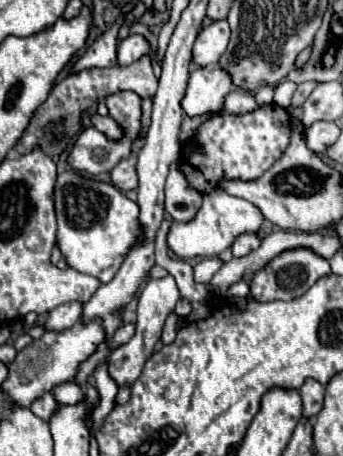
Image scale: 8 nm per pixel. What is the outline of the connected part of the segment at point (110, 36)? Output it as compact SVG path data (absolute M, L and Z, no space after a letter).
M118 19L112 29L108 29L104 35L100 35L86 53L70 67L68 73L78 73L92 67L112 67L116 63L116 35L122 27L122 19Z

